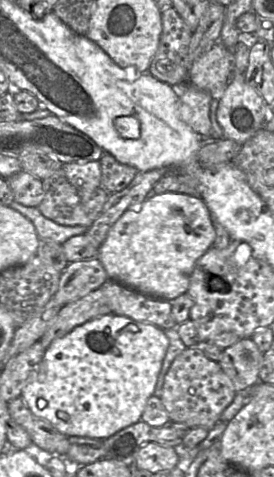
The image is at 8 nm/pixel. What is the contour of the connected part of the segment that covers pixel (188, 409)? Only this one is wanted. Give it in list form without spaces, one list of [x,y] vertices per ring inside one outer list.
[[[187,347],[175,358],[164,378],[161,400],[170,423],[184,423],[189,428],[203,427],[210,431],[236,394],[231,379],[218,362],[207,358],[200,347]]]

